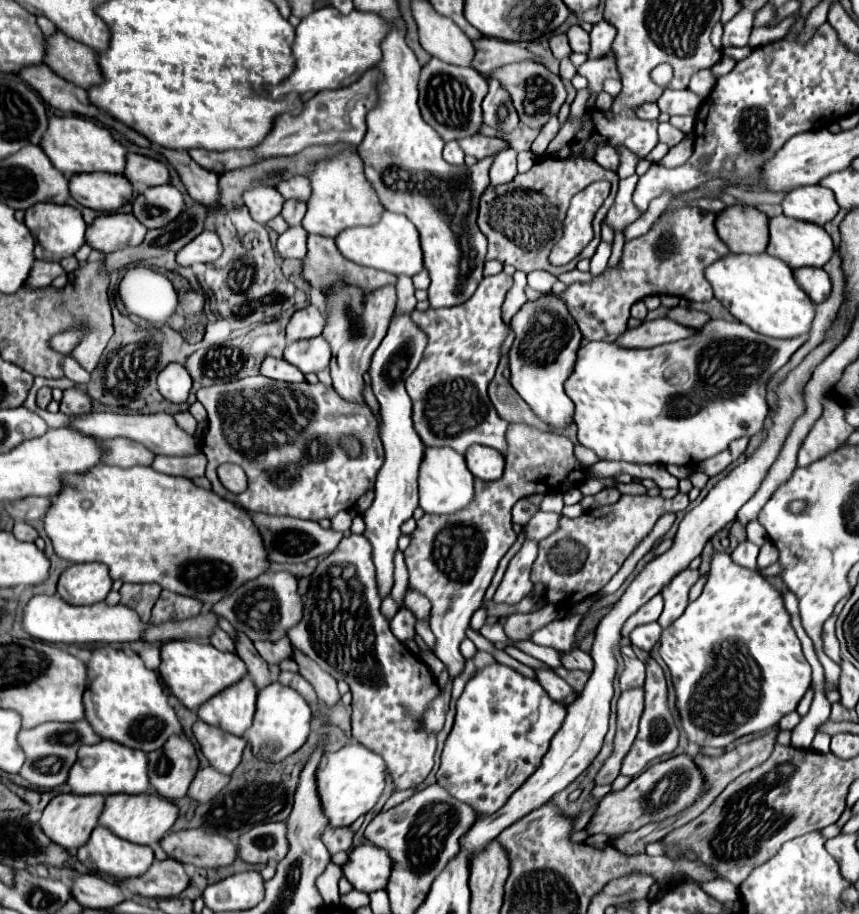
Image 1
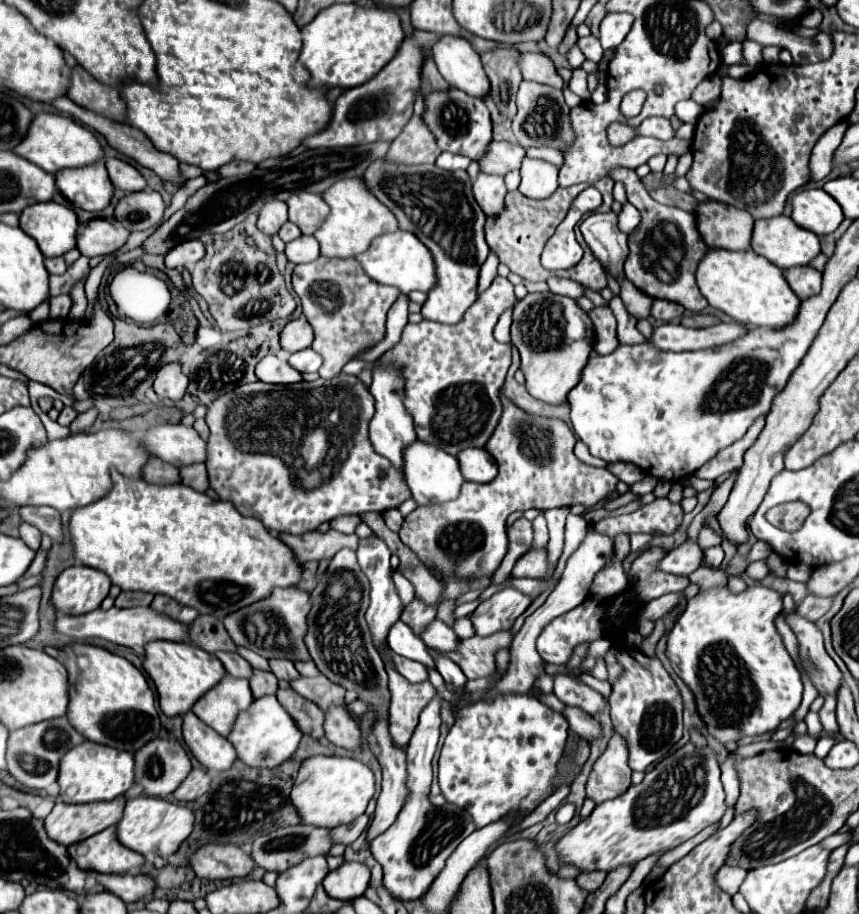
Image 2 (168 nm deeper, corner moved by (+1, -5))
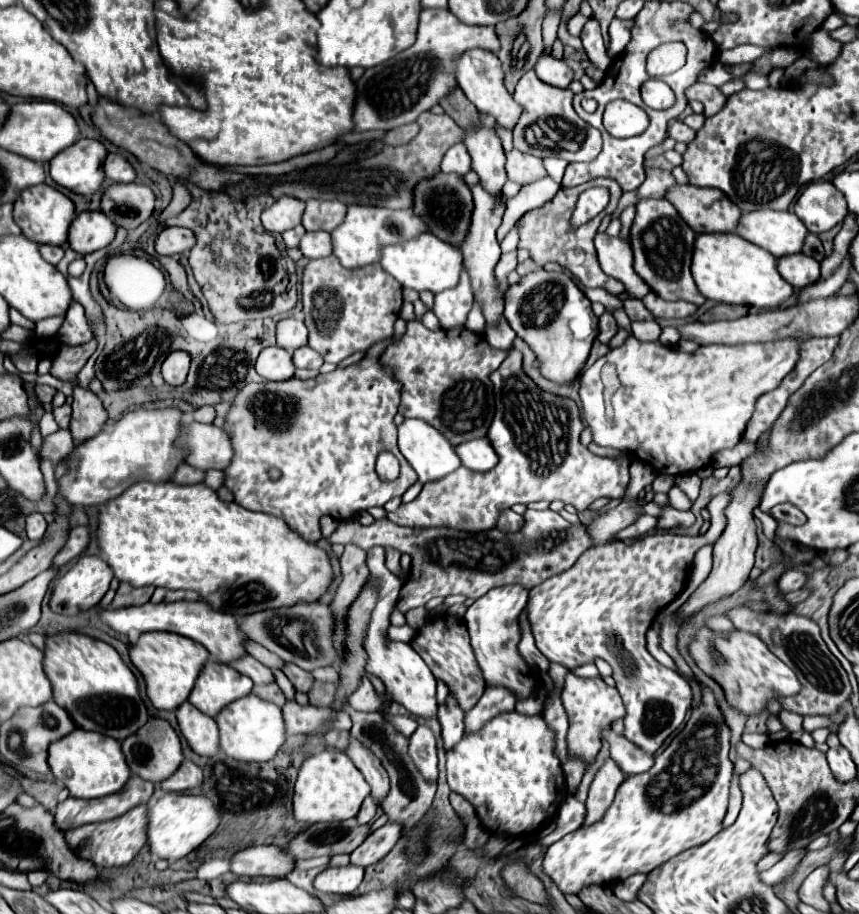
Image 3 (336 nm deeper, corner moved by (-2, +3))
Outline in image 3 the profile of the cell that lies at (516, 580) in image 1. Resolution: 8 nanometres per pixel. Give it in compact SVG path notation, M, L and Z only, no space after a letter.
M504 585L490 589L486 595L476 599L464 615L464 623L470 633L470 641L486 683L504 685L512 689L518 699L530 697L534 687L538 687L540 683L540 673L530 669L526 661L518 655L518 641L520 641L518 617L520 611L526 607L526 603L528 603L528 589L524 589L522 585Z

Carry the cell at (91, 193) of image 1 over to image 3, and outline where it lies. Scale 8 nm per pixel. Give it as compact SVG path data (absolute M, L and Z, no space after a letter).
M78 139L50 161L50 177L78 195L94 195L104 183L104 159L108 151L100 141Z

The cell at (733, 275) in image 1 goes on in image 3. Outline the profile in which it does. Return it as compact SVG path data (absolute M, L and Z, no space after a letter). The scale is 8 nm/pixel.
M736 233L698 235L692 257L692 277L706 299L758 309L778 309L794 293L794 287L782 279L776 269L776 257L766 249L748 243Z

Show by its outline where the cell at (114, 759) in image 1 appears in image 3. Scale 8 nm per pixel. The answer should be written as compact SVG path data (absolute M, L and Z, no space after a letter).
M74 729L74 733L54 741L48 749L48 763L56 781L64 783L70 795L80 799L96 799L118 793L130 777L130 769L124 761L120 743L112 737L104 737L100 733L84 729Z

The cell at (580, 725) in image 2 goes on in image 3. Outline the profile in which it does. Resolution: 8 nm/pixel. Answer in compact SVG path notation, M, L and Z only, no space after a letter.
M612 727L602 731L602 739L606 739L610 743L610 755L612 759L620 765L620 769L626 775L636 775L636 773L644 773L652 767L654 757L644 753L642 749L638 749L636 745L632 745L626 737L616 735L612 731Z

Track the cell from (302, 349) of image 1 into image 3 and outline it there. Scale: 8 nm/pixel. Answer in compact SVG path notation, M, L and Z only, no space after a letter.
M308 345L294 351L294 365L298 369L320 369L322 363L324 363L322 357L314 349L310 349Z

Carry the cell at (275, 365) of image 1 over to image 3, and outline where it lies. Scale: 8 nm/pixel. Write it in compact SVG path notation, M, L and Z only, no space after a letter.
M274 345L274 347L262 349L256 361L256 371L266 381L284 381L294 377L296 367L294 367L292 355L286 349Z

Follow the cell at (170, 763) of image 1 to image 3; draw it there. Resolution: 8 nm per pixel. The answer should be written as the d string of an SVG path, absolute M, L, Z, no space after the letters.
M150 719L132 737L126 737L122 741L122 751L126 755L126 761L132 769L132 773L136 773L138 777L152 781L152 783L160 783L160 781L168 779L172 773L176 773L176 767L180 767L180 763L184 761L180 737L170 727L170 723L164 719Z

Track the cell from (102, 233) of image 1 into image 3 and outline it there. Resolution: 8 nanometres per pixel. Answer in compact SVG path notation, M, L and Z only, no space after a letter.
M84 211L76 215L68 231L68 243L74 251L86 255L108 247L116 237L116 225L100 211Z

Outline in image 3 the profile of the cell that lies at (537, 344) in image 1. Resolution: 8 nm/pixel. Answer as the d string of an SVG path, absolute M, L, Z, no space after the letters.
M540 269L522 277L506 293L504 317L516 335L536 353L540 375L560 385L572 383L590 357L598 329L590 301L572 281L570 273L548 273Z

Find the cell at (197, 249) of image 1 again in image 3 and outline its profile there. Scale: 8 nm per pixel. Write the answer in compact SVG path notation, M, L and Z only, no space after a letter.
M166 227L156 237L156 251L158 255L180 255L188 253L192 245L196 243L196 237L190 229L184 227Z

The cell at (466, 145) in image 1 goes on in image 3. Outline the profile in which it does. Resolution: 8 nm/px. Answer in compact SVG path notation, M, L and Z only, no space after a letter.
M512 149L506 153L506 173L510 181L526 185L544 177L546 169L542 165L542 159L530 153L520 153L518 149Z

